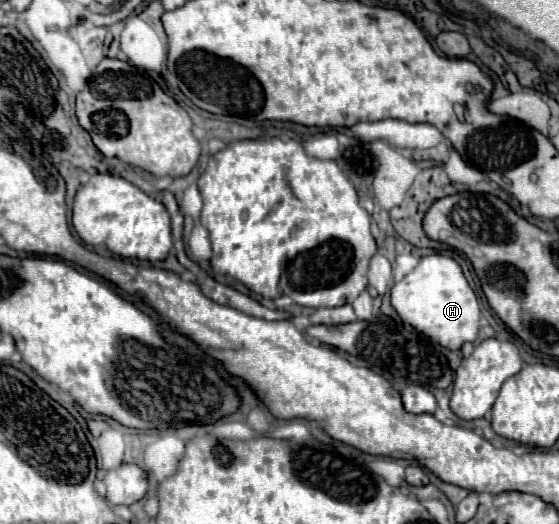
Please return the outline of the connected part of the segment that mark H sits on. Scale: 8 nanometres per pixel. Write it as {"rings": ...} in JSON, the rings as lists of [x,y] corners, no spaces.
{"rings":[[[431,254],[421,258],[401,282],[391,288],[391,306],[397,310],[403,322],[429,336],[433,342],[449,350],[459,350],[465,342],[475,342],[479,332],[479,302],[471,290],[461,266],[443,254]]]}

